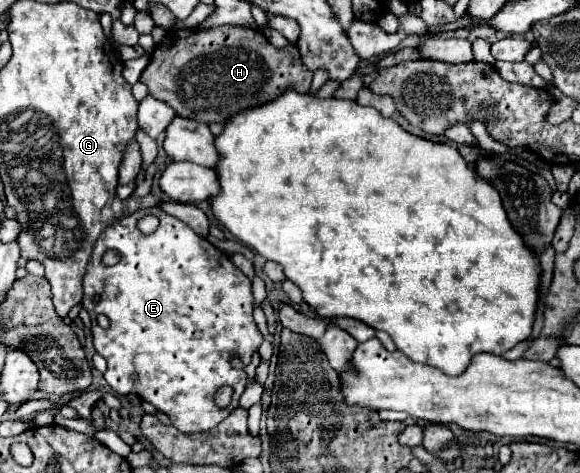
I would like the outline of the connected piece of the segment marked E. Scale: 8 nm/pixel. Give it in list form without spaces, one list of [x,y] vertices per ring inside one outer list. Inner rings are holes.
[[[146,208],[130,216],[118,218],[108,228],[104,228],[86,266],[82,308],[92,318],[94,348],[108,362],[104,378],[116,394],[138,394],[142,400],[154,404],[160,412],[164,412],[170,418],[172,426],[176,426],[182,432],[212,430],[234,408],[238,408],[238,398],[248,384],[248,376],[244,370],[236,370],[230,360],[240,358],[242,364],[250,364],[252,356],[258,352],[262,344],[262,334],[252,316],[252,284],[232,264],[228,254],[212,246],[206,238],[198,236],[182,220],[166,214],[160,208]],[[146,214],[154,214],[160,220],[158,230],[148,236],[136,228],[136,222]],[[110,248],[118,250],[120,262],[108,268],[100,262],[100,258]],[[94,294],[100,294],[98,304],[92,302]],[[98,314],[108,316],[110,328],[104,330],[96,324]],[[134,372],[140,376],[138,382],[132,382],[130,378]],[[224,384],[232,386],[234,394],[230,406],[218,408],[214,404],[214,392]]]

